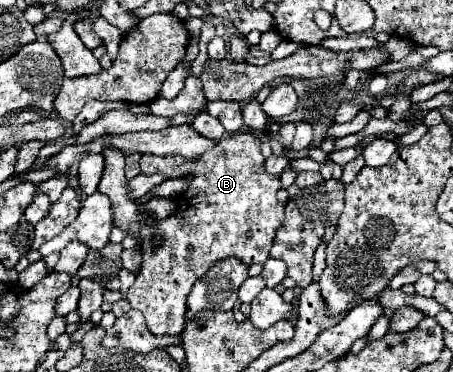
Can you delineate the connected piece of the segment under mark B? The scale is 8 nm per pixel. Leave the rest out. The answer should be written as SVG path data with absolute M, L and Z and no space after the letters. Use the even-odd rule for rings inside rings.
M252 132L224 136L214 150L196 160L142 154L140 168L142 174L190 178L188 188L176 198L172 216L156 220L156 228L144 228L144 244L140 246L142 266L126 294L130 306L144 314L152 334L178 336L184 330L186 296L208 268L230 256L248 266L268 260L274 232L284 220L284 204L276 198L282 186L278 176L266 172L264 156L260 154L260 138ZM152 234L160 234L162 244L152 244Z

